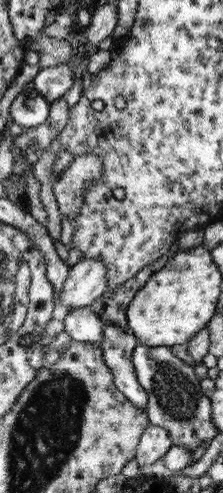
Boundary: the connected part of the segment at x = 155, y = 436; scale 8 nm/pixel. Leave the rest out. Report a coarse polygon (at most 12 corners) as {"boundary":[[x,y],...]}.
{"boundary":[[149,423],[135,461],[153,465],[172,448],[166,429]]}

